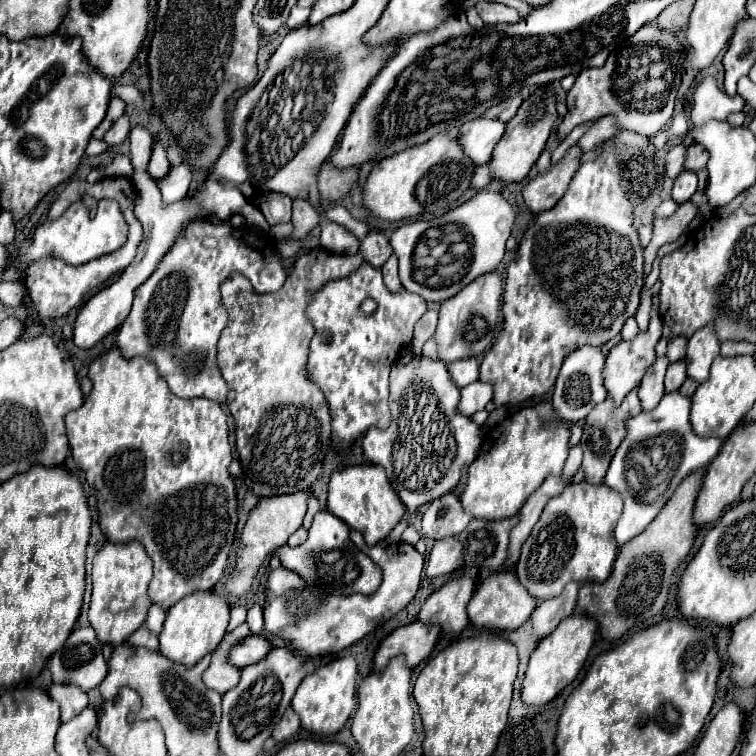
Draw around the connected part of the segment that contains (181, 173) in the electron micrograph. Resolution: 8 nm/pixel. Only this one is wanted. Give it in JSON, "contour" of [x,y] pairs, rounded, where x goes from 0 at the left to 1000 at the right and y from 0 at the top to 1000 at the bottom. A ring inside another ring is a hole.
{"contour":[[[247,217],[226,220],[221,233],[208,238],[208,246],[213,251],[218,270],[229,270],[229,267],[242,265],[247,259],[250,243],[253,243],[253,225],[250,225]]]}

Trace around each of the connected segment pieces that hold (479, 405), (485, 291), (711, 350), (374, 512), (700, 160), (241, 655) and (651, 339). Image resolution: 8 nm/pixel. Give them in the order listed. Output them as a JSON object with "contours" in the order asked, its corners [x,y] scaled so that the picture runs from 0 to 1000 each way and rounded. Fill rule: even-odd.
{"contours":[[[[631,503],[631,505],[610,513],[607,545],[612,550],[626,550],[628,545],[639,542],[647,529],[652,529],[652,511],[644,508],[644,505]]],[[[644,360],[634,368],[628,368],[604,392],[589,397],[581,407],[581,429],[578,429],[578,439],[575,439],[575,450],[581,458],[581,476],[586,476],[589,481],[597,481],[602,476],[612,476],[612,474],[642,466],[642,460],[649,458],[647,444],[663,421],[663,405],[665,405],[665,368],[657,360]],[[626,418],[639,418],[647,426],[647,444],[642,444],[644,450],[631,450],[631,452],[615,450],[615,434]]],[[[943,429],[922,437],[909,455],[909,497],[925,508],[935,503],[940,479],[951,471],[951,447]]],[[[475,614],[475,616],[459,616],[438,630],[435,638],[435,656],[433,656],[433,675],[456,688],[462,698],[480,706],[483,717],[488,722],[496,722],[499,717],[509,714],[515,704],[533,688],[536,669],[530,667],[525,651],[517,646],[509,622],[496,614]]],[[[914,190],[909,196],[909,209],[906,209],[906,225],[914,225],[914,228],[925,228],[935,220],[935,212],[938,212],[938,204],[925,193],[925,190]]],[[[329,841],[319,849],[313,849],[306,860],[303,860],[303,878],[311,884],[324,884],[329,878],[337,878],[340,873],[345,873],[345,868],[351,868],[351,862],[356,862],[358,852],[345,844],[345,841]]],[[[872,389],[862,393],[862,406],[860,413],[858,434],[856,439],[845,439],[837,450],[821,450],[819,455],[813,455],[806,468],[803,468],[803,479],[798,487],[798,497],[800,497],[800,513],[808,521],[808,526],[813,529],[813,534],[821,534],[821,529],[840,513],[845,511],[851,495],[861,487],[861,481],[866,479],[866,458],[876,443],[877,426],[872,414]]]]}

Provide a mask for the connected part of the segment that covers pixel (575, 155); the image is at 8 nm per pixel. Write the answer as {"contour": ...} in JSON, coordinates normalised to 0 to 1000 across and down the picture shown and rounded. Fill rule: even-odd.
{"contour":[[[755,193],[750,204],[737,217],[729,217],[729,222],[721,230],[710,230],[705,238],[694,243],[692,265],[705,283],[729,278],[747,259],[753,241],[766,222],[769,206],[771,198],[766,193]]]}

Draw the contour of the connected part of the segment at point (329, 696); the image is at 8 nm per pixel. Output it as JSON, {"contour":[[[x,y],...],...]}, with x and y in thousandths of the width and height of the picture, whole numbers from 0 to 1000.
{"contour":[[[464,868],[448,870],[422,886],[417,886],[411,894],[406,894],[396,905],[396,910],[385,926],[385,937],[398,950],[398,960],[417,971],[448,968],[456,960],[456,955],[464,950],[464,942],[470,939],[470,931],[472,931],[470,929],[470,897],[472,897],[472,878]]]}

